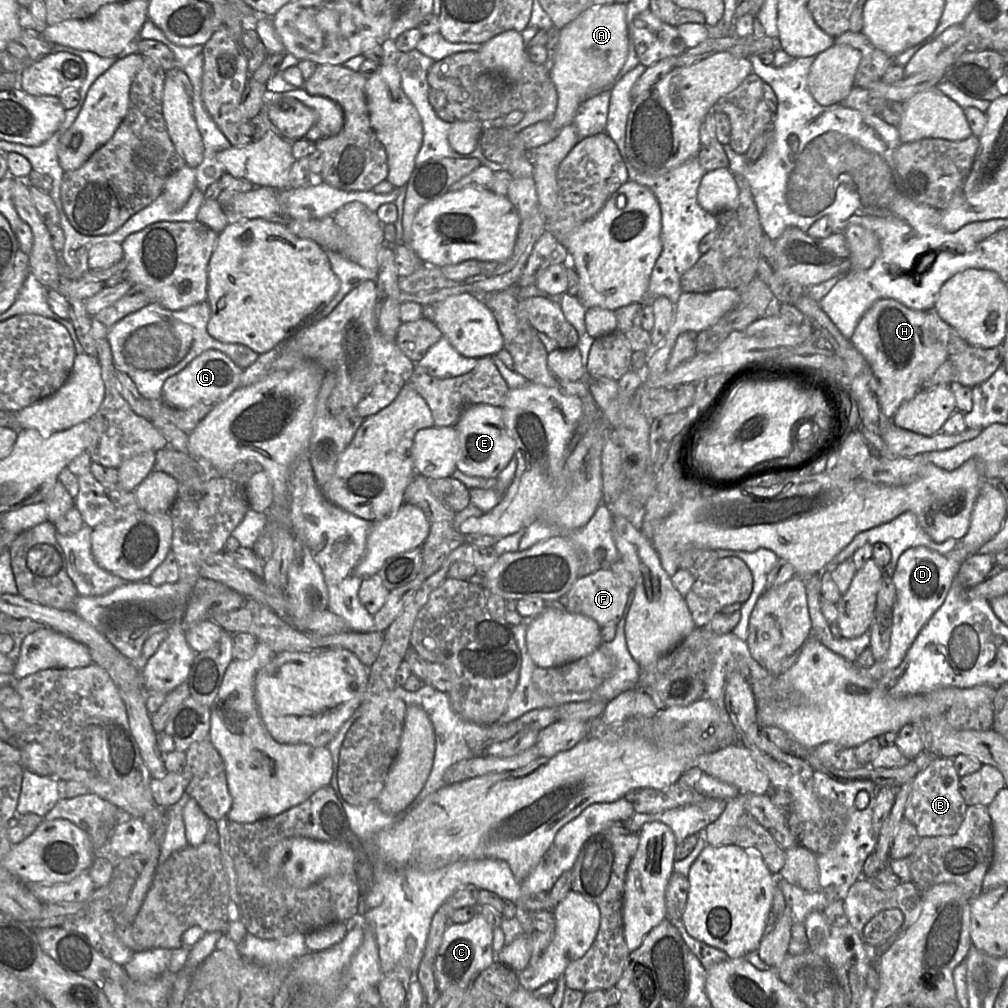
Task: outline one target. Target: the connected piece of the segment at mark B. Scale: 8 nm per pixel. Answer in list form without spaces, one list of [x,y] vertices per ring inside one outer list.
[[[936,756],[911,782],[912,788],[906,802],[904,818],[917,830],[919,837],[954,835],[961,826],[967,805],[959,791],[960,777],[952,758]]]

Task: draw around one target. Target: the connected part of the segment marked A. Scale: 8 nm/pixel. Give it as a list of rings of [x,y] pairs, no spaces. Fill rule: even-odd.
[[[623,3],[605,4],[584,10],[561,30],[549,66],[549,76],[558,94],[557,109],[551,128],[559,132],[572,124],[583,102],[609,88],[619,77],[629,50],[627,6]]]

